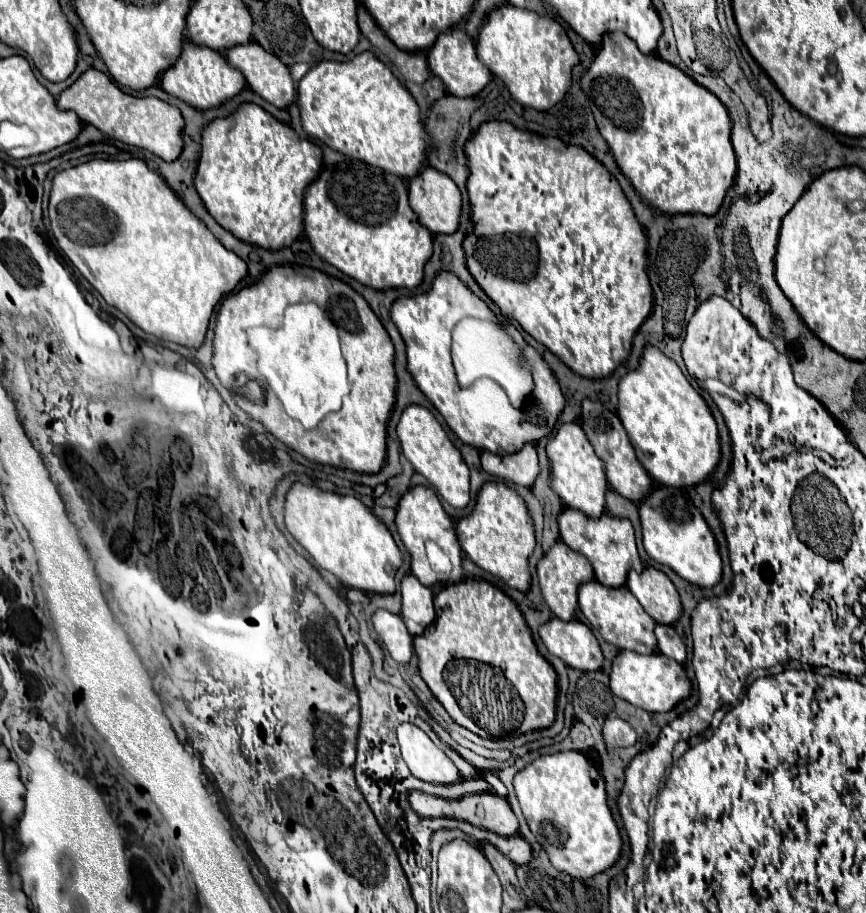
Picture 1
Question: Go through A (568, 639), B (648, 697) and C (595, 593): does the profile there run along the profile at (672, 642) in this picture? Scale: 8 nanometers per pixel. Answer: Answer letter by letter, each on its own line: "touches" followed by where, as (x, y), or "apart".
A: apart
B: touches (669, 657)
C: touches (655, 637)

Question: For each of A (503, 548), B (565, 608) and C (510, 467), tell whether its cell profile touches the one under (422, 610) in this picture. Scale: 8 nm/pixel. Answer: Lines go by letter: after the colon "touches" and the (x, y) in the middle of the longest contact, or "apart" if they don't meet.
A: apart
B: apart
C: apart

